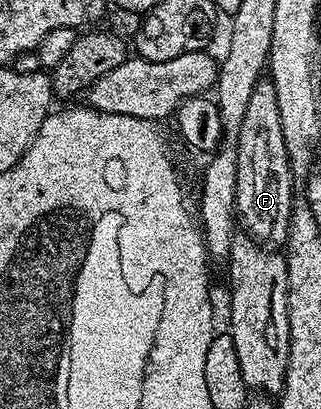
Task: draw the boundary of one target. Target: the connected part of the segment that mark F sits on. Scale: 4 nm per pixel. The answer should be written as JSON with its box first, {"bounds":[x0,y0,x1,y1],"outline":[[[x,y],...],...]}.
{"bounds":[236,81,295,244],"outline":[[[260,81],[252,89],[244,122],[238,134],[236,157],[236,208],[240,227],[255,243],[285,244],[290,234],[290,214],[294,211],[295,175],[290,171],[288,149],[284,149],[284,133],[280,129],[280,105],[276,105],[276,89],[269,81]]]}

